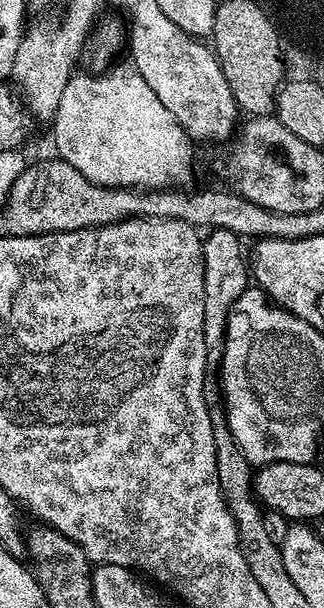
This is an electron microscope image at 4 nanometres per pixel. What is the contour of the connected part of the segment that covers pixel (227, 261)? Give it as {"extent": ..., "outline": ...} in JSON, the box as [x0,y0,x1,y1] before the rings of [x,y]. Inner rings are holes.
{"extent":[202,228,252,366],"outline":[[[211,228],[202,236],[202,253],[204,254],[204,350],[206,351],[206,362],[210,366],[218,366],[222,363],[222,351],[224,350],[224,342],[226,341],[226,327],[228,326],[228,314],[232,310],[232,306],[236,302],[236,298],[240,298],[240,294],[244,294],[244,290],[251,283],[252,276],[248,271],[248,256],[244,251],[242,253],[243,237],[238,236],[232,230],[224,230],[223,228]]]}

